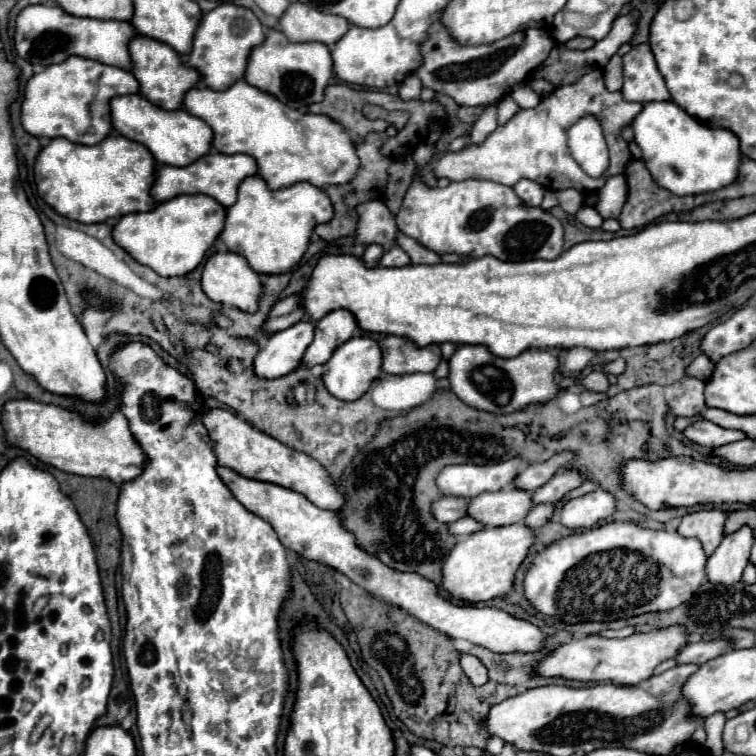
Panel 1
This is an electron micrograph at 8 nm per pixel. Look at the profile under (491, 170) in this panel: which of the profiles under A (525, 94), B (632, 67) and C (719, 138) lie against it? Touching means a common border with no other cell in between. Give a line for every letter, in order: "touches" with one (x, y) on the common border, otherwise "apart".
A: touches (533, 107)
B: touches (629, 100)
C: touches (638, 114)

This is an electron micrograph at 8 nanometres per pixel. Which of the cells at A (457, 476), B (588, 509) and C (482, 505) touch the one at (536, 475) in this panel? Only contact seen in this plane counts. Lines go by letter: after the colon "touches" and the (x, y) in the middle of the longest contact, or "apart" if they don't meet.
A: touches (516, 474)
B: apart
C: touches (521, 489)

